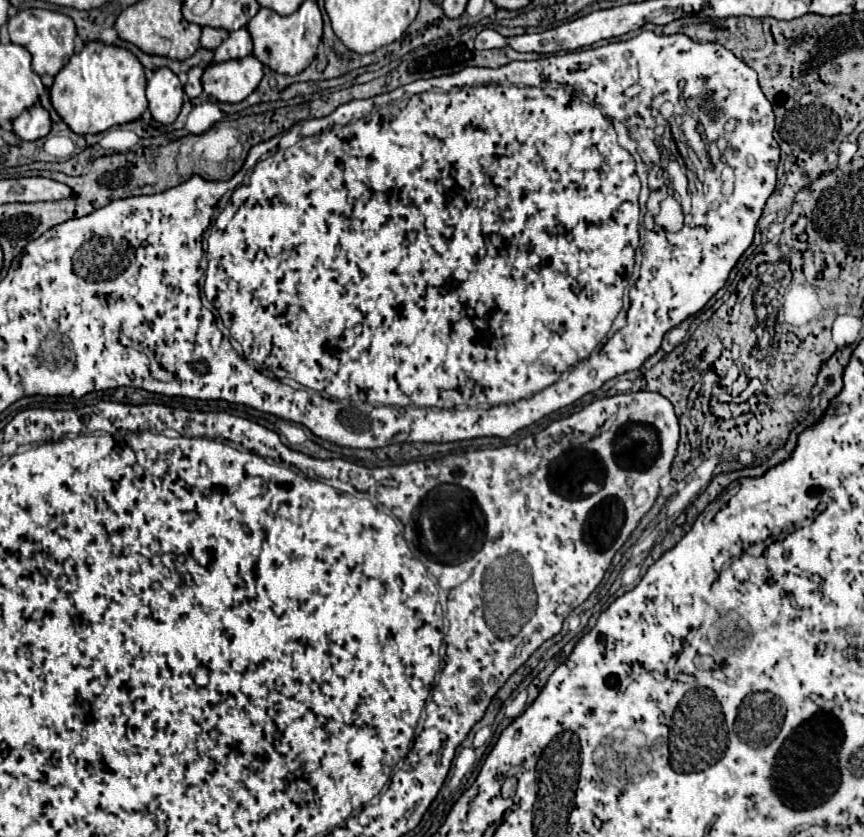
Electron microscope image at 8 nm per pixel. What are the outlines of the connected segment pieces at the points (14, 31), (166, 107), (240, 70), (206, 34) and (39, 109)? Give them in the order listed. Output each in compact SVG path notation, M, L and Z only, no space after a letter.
M25 8L19 10L13 18L7 22L7 32L13 44L19 44L27 48L33 56L33 70L41 74L55 76L73 56L73 40L75 40L75 24L69 16L61 12L41 10L41 8Z
M157 68L147 82L147 100L153 120L161 124L175 122L183 106L183 86L169 68Z
M255 56L209 64L201 76L203 90L217 102L241 102L263 78L263 64Z
M205 26L205 28L203 28L203 36L201 36L201 46L203 46L203 48L209 48L209 50L215 50L227 36L229 36L227 30Z
M39 102L13 120L13 132L21 140L39 140L47 136L49 130L51 130L49 112L45 112L45 108Z

